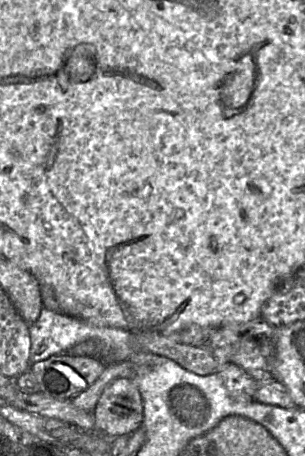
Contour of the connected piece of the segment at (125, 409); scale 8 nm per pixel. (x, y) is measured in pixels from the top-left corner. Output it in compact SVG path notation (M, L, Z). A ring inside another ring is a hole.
M130 378L115 379L103 391L93 413L99 434L112 437L130 435L143 423L141 393Z

